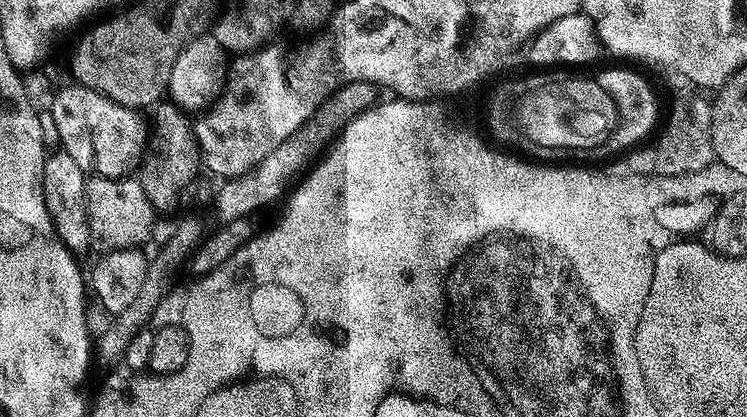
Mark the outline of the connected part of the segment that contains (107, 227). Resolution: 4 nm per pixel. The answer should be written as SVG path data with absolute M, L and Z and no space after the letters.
M89 175L84 185L92 248L103 254L144 246L152 236L152 223L158 219L158 213L150 198L146 198L146 190L142 190L139 179Z

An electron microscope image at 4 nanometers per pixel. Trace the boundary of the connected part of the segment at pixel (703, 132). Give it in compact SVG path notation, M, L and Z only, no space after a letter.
M684 86L684 89L681 90L680 93L677 94L676 97L672 100L672 109L668 112L668 121L663 121L662 127L659 129L658 135L660 134L660 137L656 140L656 153L652 156L652 164L654 167L655 175L657 176L681 176L682 174L694 174L698 170L706 170L711 166L711 164L714 163L716 160L716 151L714 150L714 142L712 141L712 105L709 103L709 101L706 99L703 100L700 96L701 93L697 91L695 87L692 86Z

